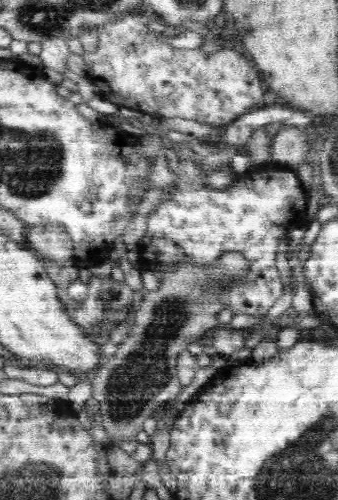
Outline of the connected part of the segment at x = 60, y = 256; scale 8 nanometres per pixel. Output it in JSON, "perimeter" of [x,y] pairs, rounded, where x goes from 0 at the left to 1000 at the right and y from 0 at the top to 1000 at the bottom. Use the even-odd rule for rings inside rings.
{"perimeter":[[[178,450],[92,454],[86,468],[71,472],[83,496],[101,500],[112,514],[178,522],[195,530],[213,520],[216,484],[204,468]]]}

